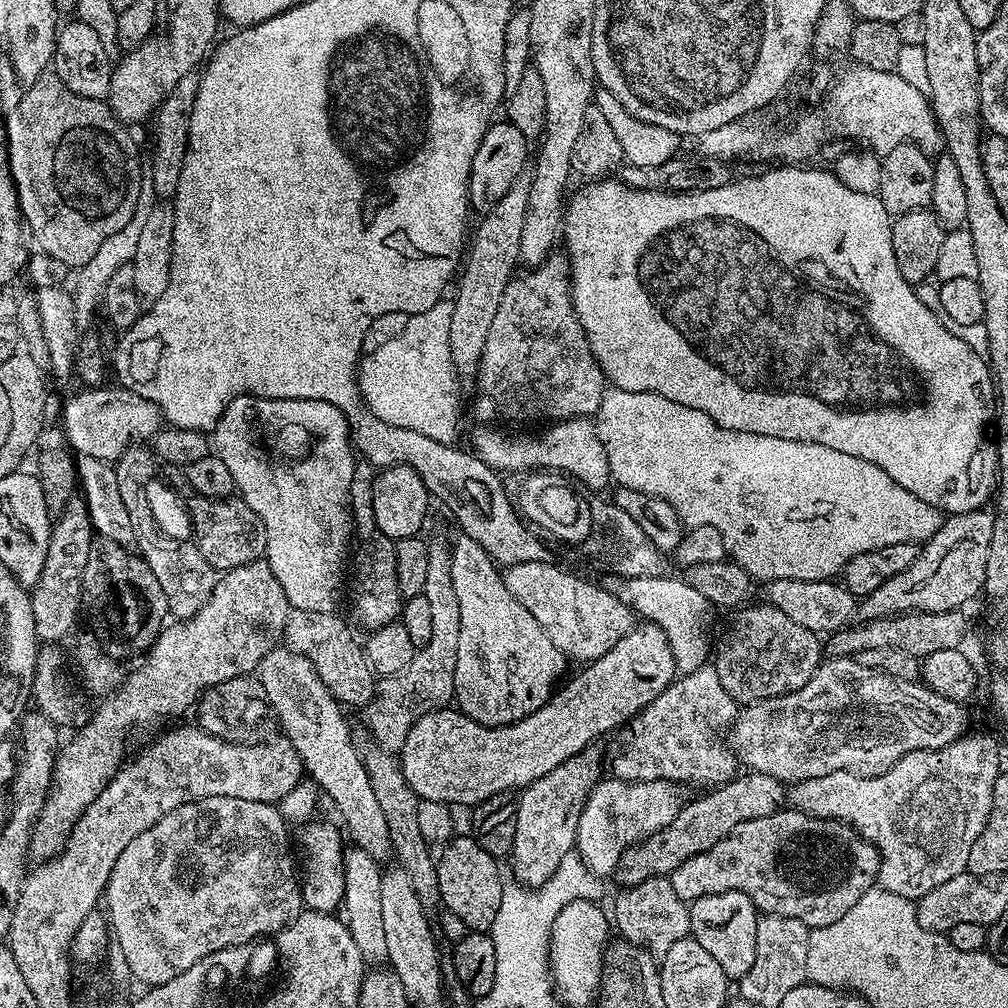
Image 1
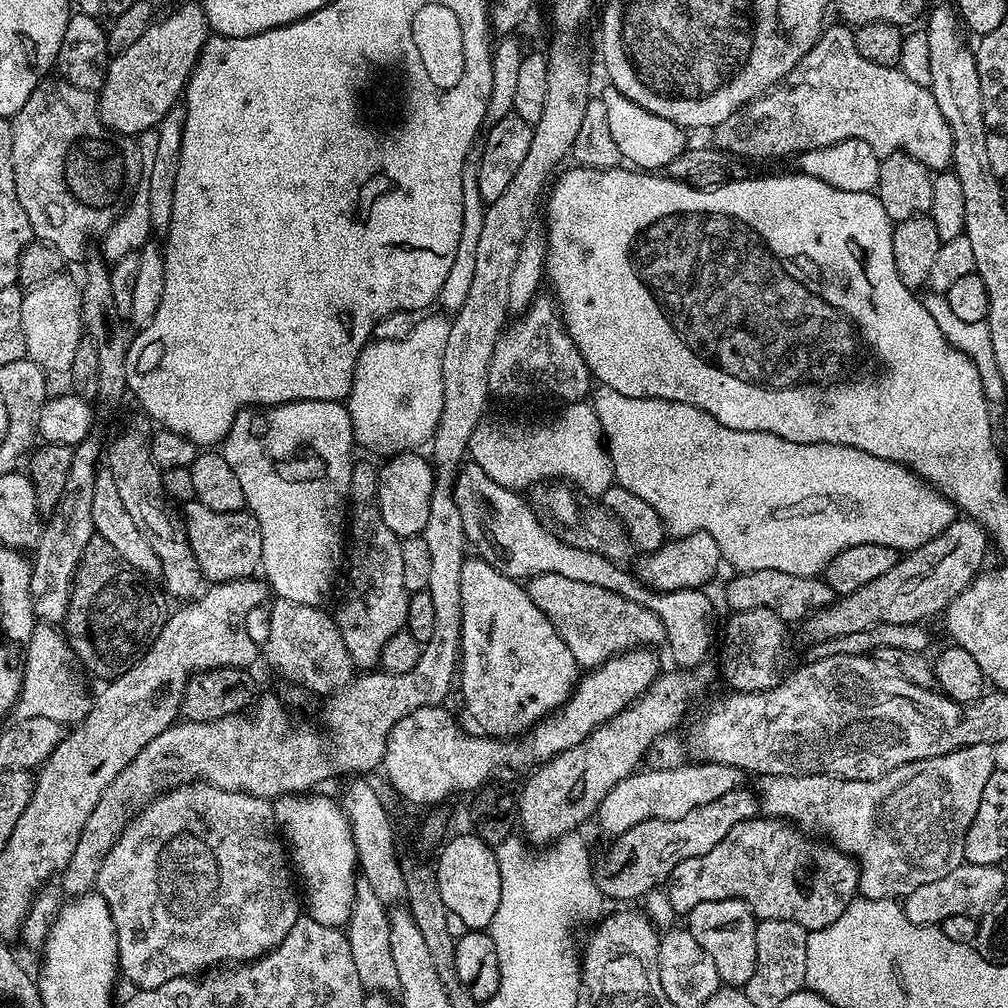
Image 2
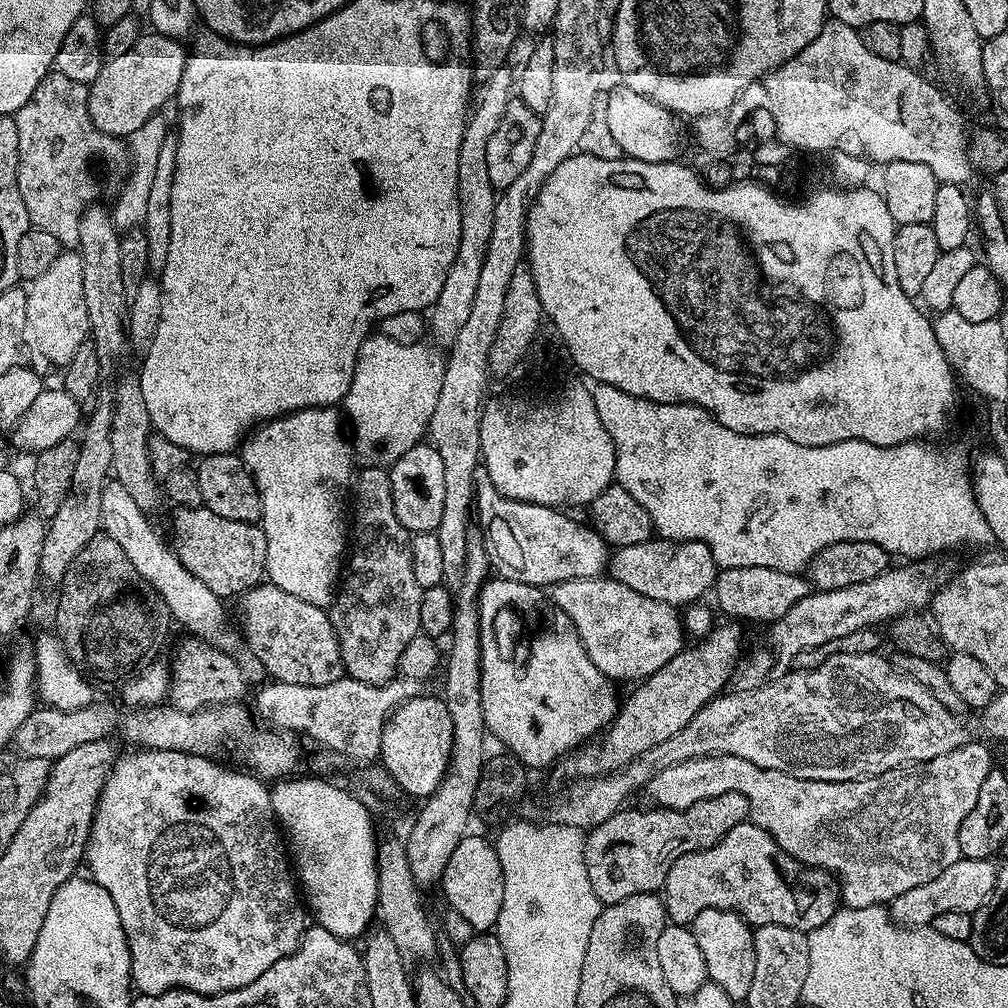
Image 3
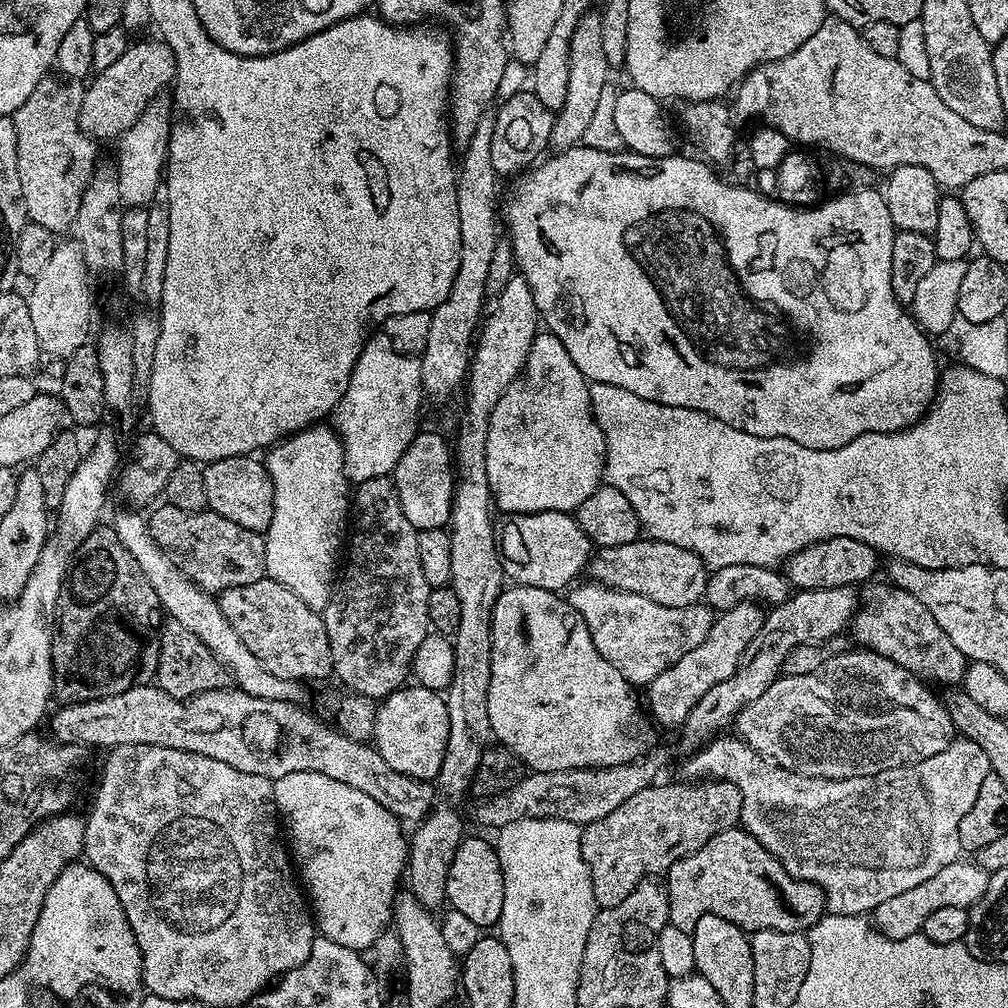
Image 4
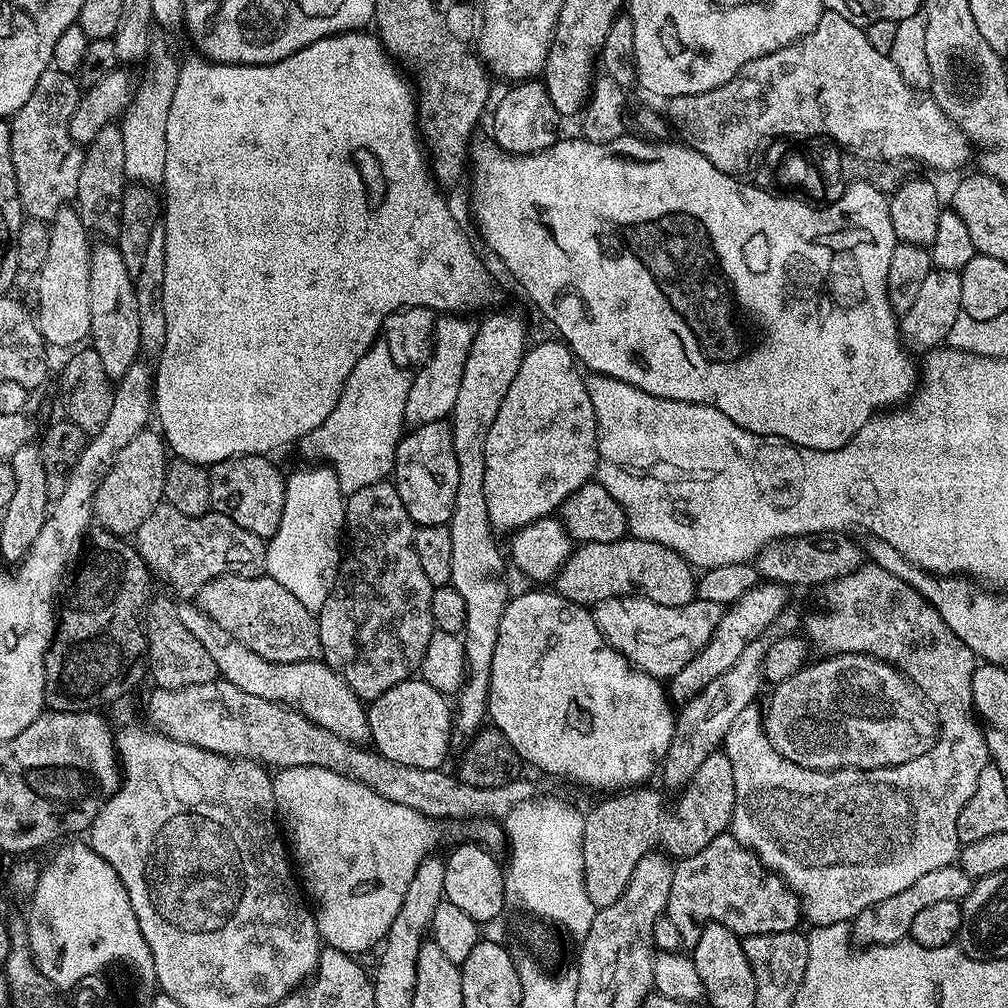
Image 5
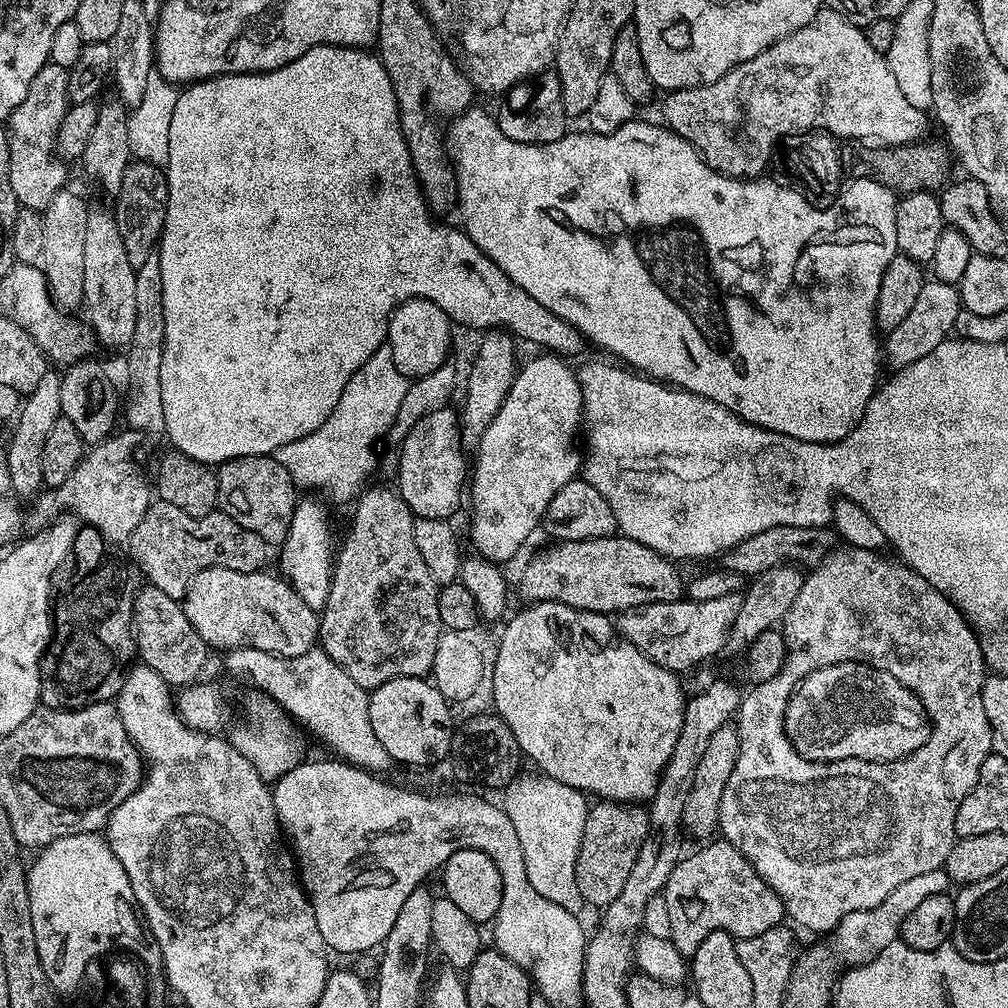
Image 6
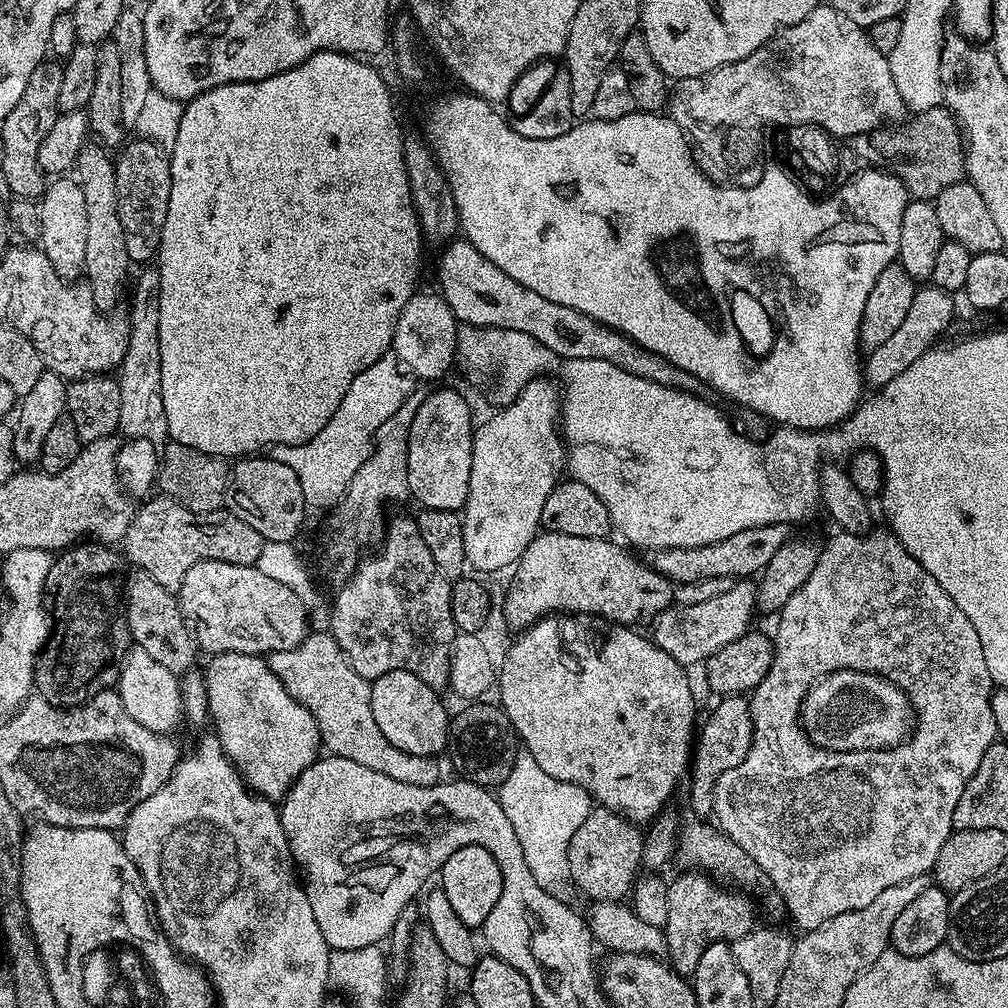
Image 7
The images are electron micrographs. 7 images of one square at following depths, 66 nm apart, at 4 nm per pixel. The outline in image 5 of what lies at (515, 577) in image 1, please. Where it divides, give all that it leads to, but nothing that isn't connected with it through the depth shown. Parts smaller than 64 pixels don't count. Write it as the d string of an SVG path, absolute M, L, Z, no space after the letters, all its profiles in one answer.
M612 596L594 608L596 625L615 652L621 652L633 668L667 681L690 658L694 658L710 642L724 608L714 602L694 599L686 606L662 606L653 600L643 600L640 596Z

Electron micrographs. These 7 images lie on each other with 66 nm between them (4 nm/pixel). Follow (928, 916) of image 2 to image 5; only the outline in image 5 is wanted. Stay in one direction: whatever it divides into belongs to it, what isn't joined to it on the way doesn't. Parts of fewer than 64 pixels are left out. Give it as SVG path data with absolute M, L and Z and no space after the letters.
M955 863L942 866L938 870L930 870L930 874L918 878L918 882L914 882L907 890L902 890L898 894L890 894L890 898L882 898L882 902L862 910L862 914L858 914L855 920L851 921L851 939L860 946L899 944L908 936L914 918L926 906L955 900L963 902L970 894L973 883L973 877L967 876Z

